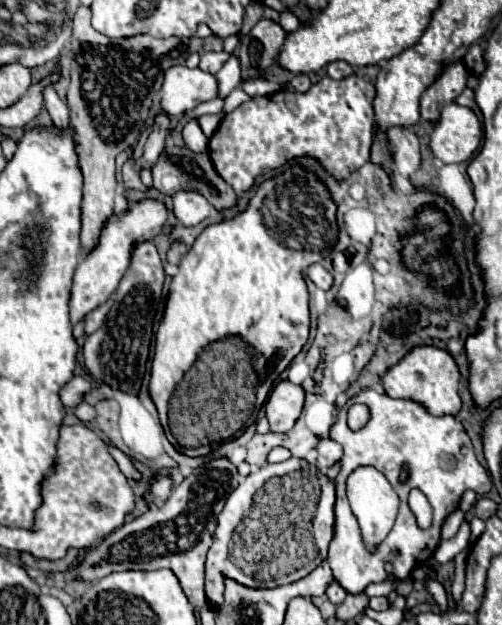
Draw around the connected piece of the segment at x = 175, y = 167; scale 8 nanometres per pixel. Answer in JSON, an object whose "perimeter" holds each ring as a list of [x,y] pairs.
{"perimeter":[[[168,146],[162,150],[158,162],[152,166],[152,178],[154,178],[154,188],[158,188],[162,194],[176,194],[178,190],[194,190],[200,192],[214,208],[218,210],[226,210],[226,208],[234,208],[238,204],[238,196],[232,190],[230,184],[226,184],[218,172],[212,166],[212,160],[208,158],[206,152],[196,154],[188,148],[178,148],[178,146]]]}

